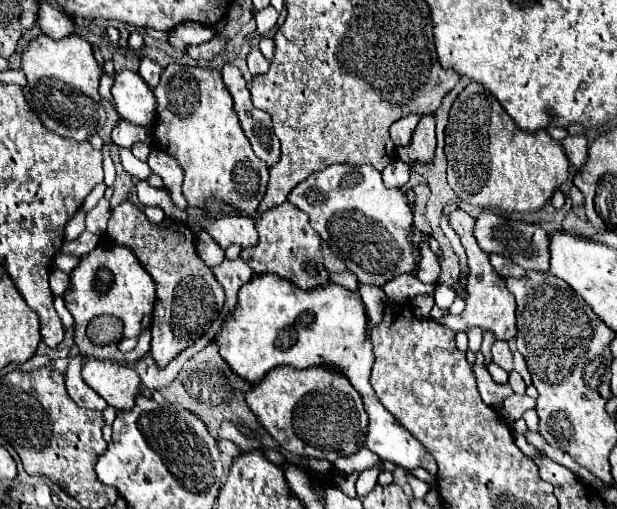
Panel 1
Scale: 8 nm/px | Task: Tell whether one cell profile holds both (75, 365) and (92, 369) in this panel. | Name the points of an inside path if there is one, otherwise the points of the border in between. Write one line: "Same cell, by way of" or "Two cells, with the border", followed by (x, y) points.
Two cells, with the border (87, 358), (82, 365), (82, 379), (102, 399), (105, 399), (109, 406)

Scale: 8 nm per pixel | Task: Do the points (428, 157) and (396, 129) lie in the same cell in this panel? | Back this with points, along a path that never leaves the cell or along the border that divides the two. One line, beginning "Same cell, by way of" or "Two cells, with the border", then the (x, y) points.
Two cells, with the border (395, 148), (410, 144), (410, 139), (412, 139), (412, 135), (416, 130), (418, 121), (420, 120), (420, 116)

